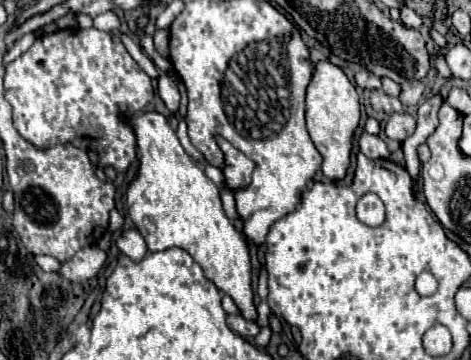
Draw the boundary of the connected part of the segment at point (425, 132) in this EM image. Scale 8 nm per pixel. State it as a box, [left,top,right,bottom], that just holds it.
[402,96,442,178]

